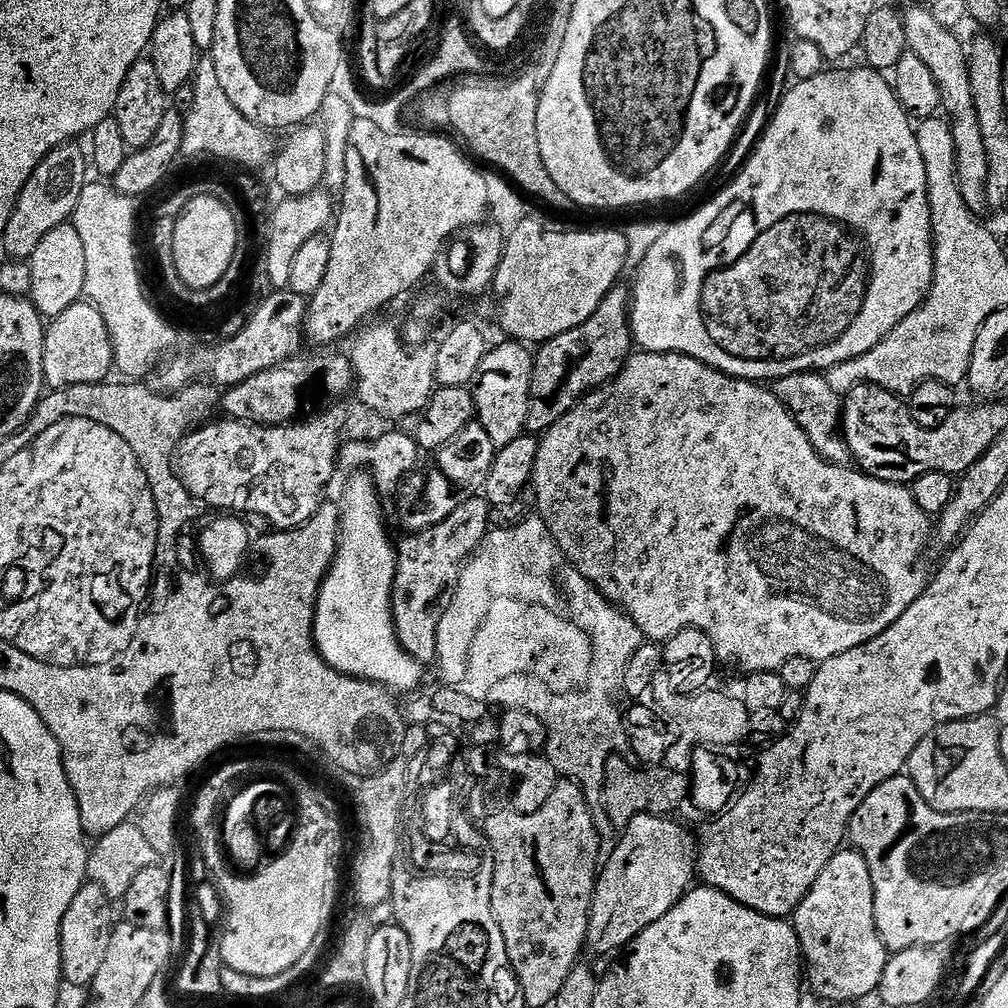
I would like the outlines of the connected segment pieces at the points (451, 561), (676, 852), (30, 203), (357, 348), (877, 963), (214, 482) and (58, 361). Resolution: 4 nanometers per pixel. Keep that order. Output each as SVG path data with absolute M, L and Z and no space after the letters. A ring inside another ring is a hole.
M468 501L451 509L442 526L435 529L436 536L408 534L405 535L405 540L399 541L398 544L396 577L392 587L392 617L396 627L396 637L400 640L400 645L424 666L428 666L428 663L432 664L437 659L436 631L442 608L440 604L438 606L436 603L440 599L442 599L441 601L445 599L444 591L448 587L447 592L453 587L454 572L452 576L452 568L463 569L471 556L476 553L475 545L479 546L484 541L485 505L476 503ZM464 551L466 551L465 555L460 555L460 552Z
M643 812L634 817L619 833L616 849L596 877L588 919L587 951L604 956L607 952L627 949L635 936L658 922L662 914L685 896L697 876L697 837L692 837L672 816L651 816Z
M74 134L57 141L44 152L42 158L38 158L36 165L30 170L30 174L22 182L18 194L14 198L14 206L10 210L10 222L6 222L6 230L2 233L3 239L8 239L8 244L16 252L30 254L42 242L42 234L54 230L64 220L75 217L76 207L80 201L80 195L86 191L85 185L80 185L80 172L90 168L90 144L83 135Z
M373 323L365 327L350 351L354 386L361 402L376 415L388 420L406 418L423 413L436 389L436 358L439 345L419 345L411 350L401 343L397 327Z
M841 850L834 854L834 858L830 858L830 862L826 862L826 870L822 870L822 874L818 874L818 882L814 882L814 886L810 886L810 894L806 894L806 898L802 898L802 902L797 906L796 911L790 917L791 927L796 933L798 942L800 943L800 955L802 957L803 967L806 969L806 984L808 984L813 993L822 1000L828 1000L837 1006L843 1006L844 1003L855 1002L862 998L864 994L879 989L880 979L888 965L889 951L882 942L882 938L876 929L874 922L874 886L870 878L870 866L866 866L866 858L862 858L862 854L855 850Z
M328 408L309 420L267 426L219 419L213 419L189 432L174 457L180 483L189 496L193 501L205 500L210 507L221 508L219 511L224 514L249 512L252 516L261 516L262 519L269 520L273 524L271 527L276 530L303 526L322 506L324 491L327 490L332 475L338 472L338 457L342 447L340 435L348 424L347 414L340 408Z
M79 296L66 310L59 312L51 321L48 337L44 343L44 382L49 389L73 388L83 384L98 384L109 379L108 371L113 371L112 339L103 311L88 297Z

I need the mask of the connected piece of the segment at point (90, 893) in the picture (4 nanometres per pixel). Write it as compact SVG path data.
M89 880L79 888L74 901L70 902L62 920L59 938L61 979L65 983L86 988L97 976L116 925L112 908L113 903L102 886Z

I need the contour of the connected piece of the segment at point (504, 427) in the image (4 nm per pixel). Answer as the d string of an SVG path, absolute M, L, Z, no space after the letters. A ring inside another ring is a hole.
M500 342L497 345L497 348L492 346L487 349L470 387L476 403L476 420L486 430L486 434L490 434L490 442L494 442L499 450L525 435L534 356L522 344Z

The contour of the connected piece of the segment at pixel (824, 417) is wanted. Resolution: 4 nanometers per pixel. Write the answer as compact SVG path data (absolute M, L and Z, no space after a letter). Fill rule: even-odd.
M799 372L775 381L774 391L776 397L787 408L788 415L796 419L818 455L830 464L844 466L849 463L848 447L842 435L842 396L832 387L832 381L827 375L818 372Z

